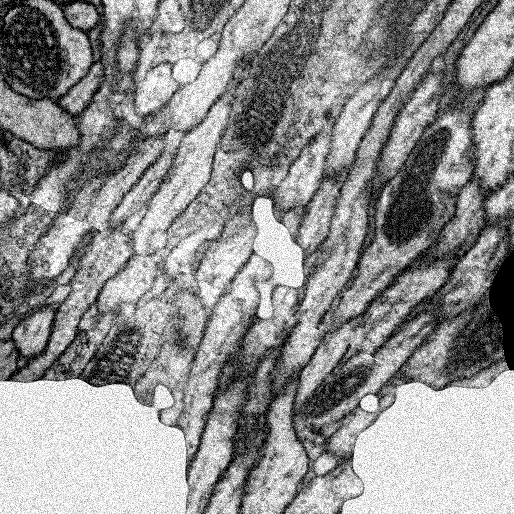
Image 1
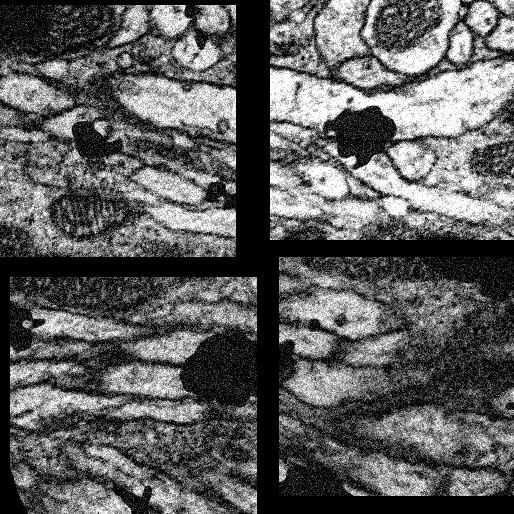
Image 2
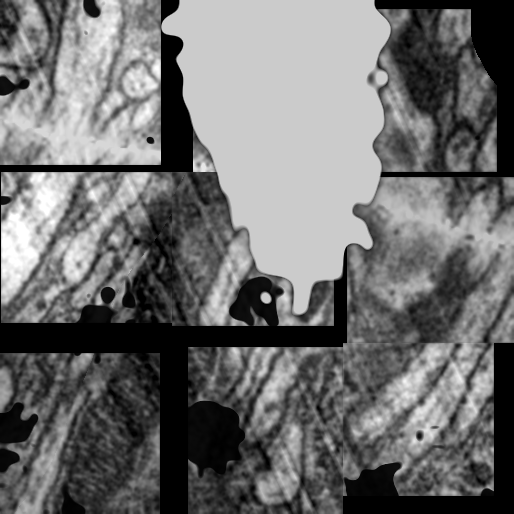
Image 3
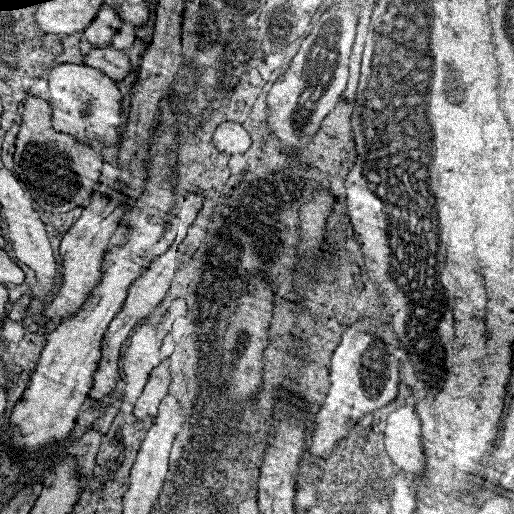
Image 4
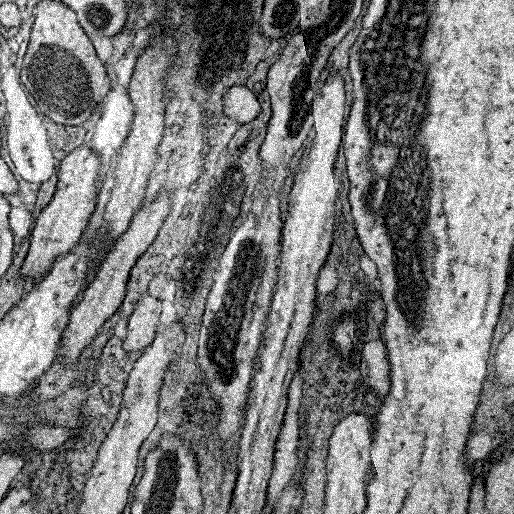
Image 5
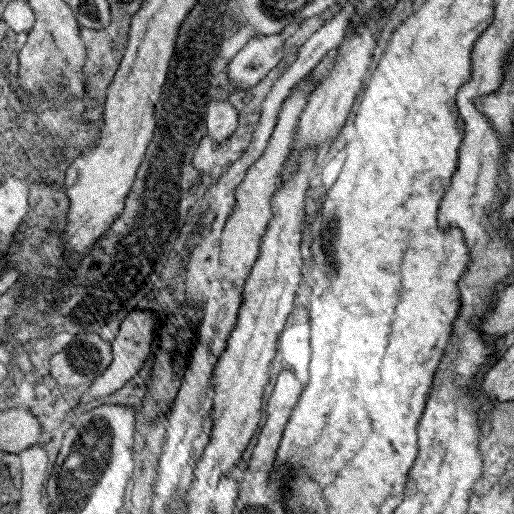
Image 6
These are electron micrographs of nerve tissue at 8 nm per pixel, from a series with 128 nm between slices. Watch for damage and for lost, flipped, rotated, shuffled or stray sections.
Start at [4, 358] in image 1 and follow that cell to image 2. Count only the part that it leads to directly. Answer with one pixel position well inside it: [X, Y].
[28, 96]

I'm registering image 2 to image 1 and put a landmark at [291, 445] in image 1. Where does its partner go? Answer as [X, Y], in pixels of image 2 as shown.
[143, 419]

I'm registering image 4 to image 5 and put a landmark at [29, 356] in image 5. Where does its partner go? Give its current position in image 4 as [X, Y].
[42, 442]

